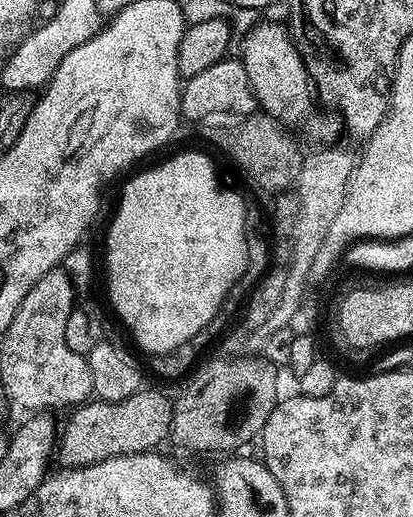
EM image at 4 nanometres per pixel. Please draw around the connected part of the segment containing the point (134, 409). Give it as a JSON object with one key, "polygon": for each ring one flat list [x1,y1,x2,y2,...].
{"polygon":[[141,388,133,396,129,396,124,402,101,402,88,400,72,409,67,418,67,423,62,423,57,434,57,458,67,468,88,466,97,464,101,460,109,460,126,454,146,454,159,448,164,441,168,441,171,433,171,407,172,399,166,398,159,390,147,390]]}

